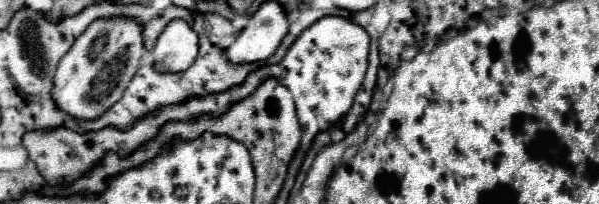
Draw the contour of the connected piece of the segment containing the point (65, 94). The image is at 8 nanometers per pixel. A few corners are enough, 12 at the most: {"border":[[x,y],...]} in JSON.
{"border":[[136,18],[94,20],[58,64],[74,118],[114,106],[144,54]]}

